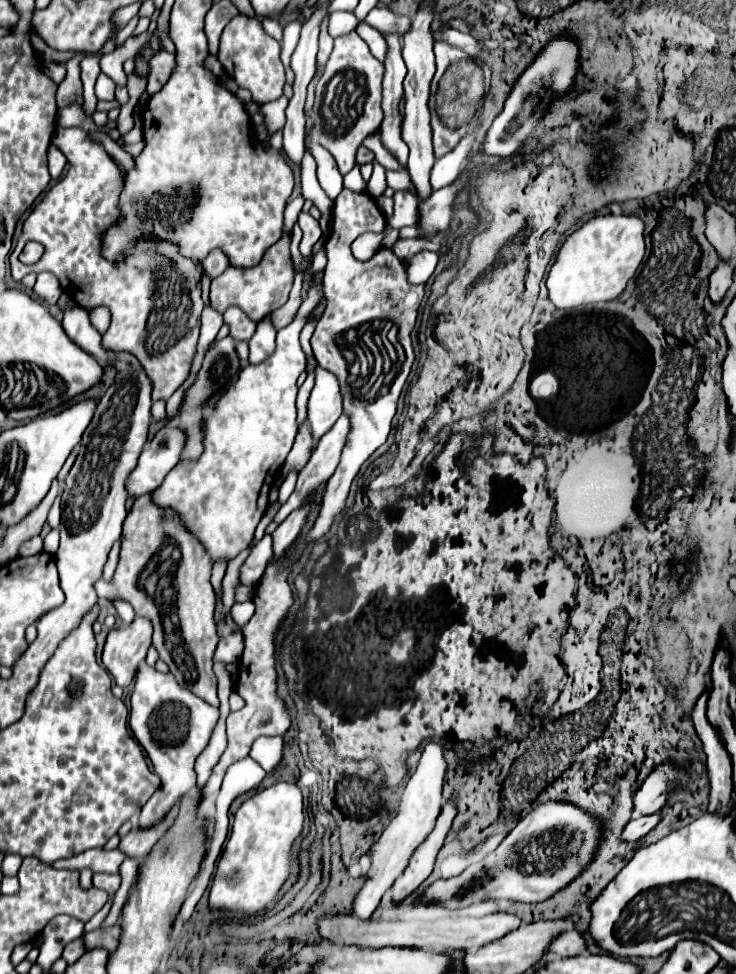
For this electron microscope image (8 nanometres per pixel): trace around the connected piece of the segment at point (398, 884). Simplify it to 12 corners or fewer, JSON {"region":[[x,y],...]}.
{"region":[[454,802],[444,804],[434,830],[414,850],[392,886],[394,904],[430,876],[450,832]]}

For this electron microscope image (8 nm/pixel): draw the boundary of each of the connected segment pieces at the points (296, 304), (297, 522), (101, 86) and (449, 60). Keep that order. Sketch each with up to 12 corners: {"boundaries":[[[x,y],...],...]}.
{"boundaries":[[[303,271],[294,278],[290,300],[272,312],[276,330],[294,320],[302,302]],[[310,504],[294,510],[274,532],[276,562],[296,540]],[[106,74],[96,80],[98,100],[114,100],[116,84]],[[434,44],[436,64],[448,66],[466,58],[464,52]]]}

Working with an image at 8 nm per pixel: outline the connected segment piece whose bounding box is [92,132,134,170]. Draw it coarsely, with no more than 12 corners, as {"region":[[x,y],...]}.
{"region":[[92,132],[114,160],[130,170],[132,154],[116,144],[108,134]]}

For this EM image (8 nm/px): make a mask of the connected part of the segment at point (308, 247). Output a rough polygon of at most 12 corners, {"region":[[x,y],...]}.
{"region":[[300,212],[298,226],[302,230],[300,254],[308,256],[320,240],[318,220],[308,212]]}

